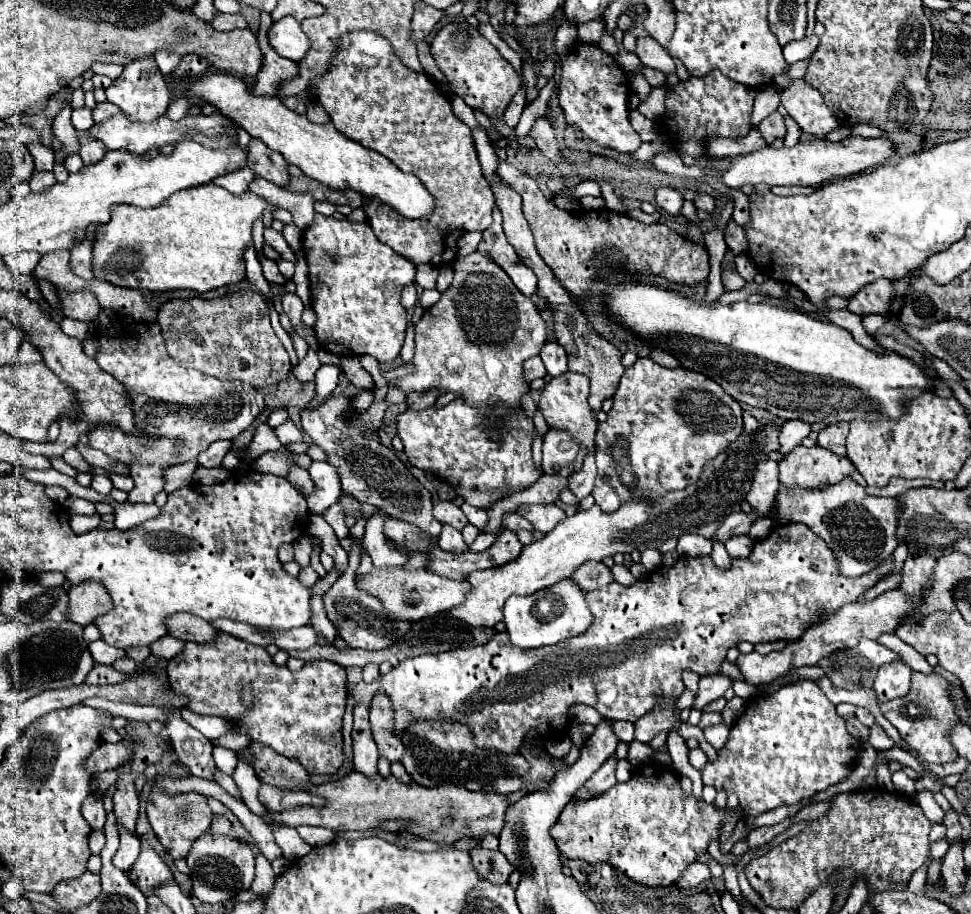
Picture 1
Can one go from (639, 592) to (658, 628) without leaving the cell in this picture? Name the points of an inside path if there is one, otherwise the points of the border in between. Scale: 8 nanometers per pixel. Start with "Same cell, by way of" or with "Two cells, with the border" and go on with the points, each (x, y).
Same cell, by way of (652, 610)

